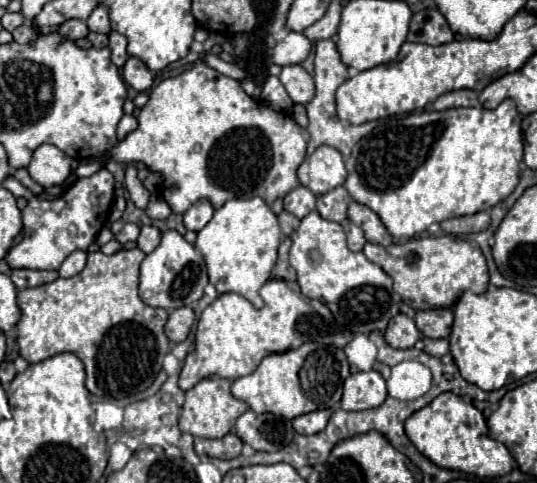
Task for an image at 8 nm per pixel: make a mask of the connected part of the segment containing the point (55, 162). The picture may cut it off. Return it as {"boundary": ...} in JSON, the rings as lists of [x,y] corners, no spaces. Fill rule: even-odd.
{"boundary":[[[40,145],[34,151],[32,161],[28,165],[30,177],[42,187],[64,183],[66,177],[70,175],[70,169],[72,169],[72,159],[54,145]]]}

